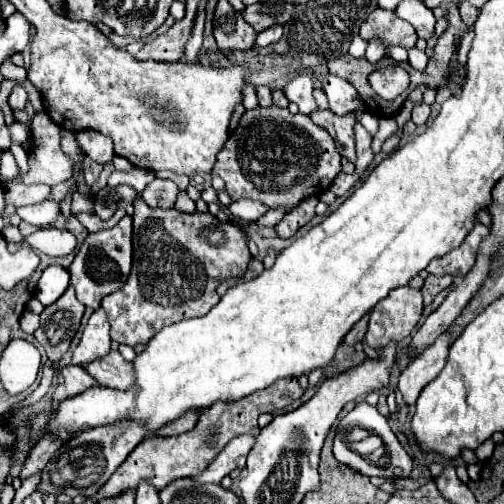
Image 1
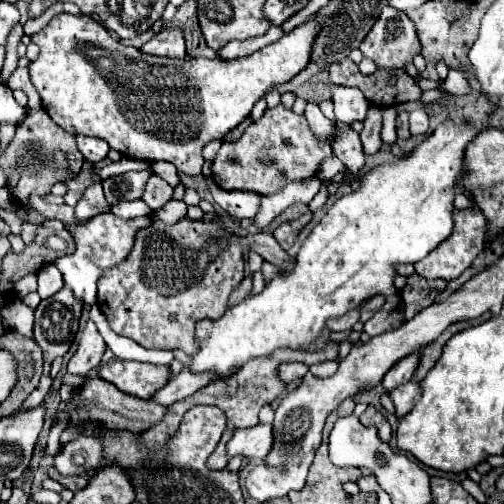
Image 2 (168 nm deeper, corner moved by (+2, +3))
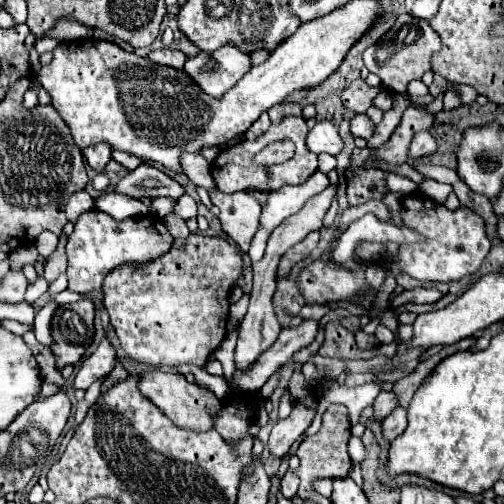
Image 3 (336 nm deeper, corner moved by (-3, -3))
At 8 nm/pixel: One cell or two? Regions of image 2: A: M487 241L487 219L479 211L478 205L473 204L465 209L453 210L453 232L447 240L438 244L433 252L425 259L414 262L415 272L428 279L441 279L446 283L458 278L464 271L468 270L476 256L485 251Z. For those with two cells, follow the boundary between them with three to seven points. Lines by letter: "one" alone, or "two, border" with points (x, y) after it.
A: one

